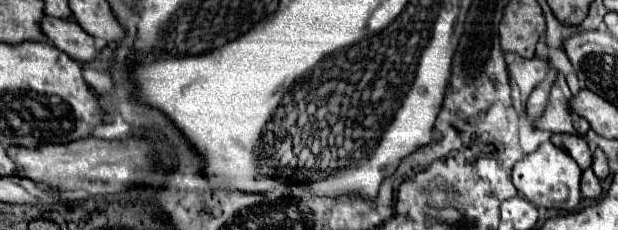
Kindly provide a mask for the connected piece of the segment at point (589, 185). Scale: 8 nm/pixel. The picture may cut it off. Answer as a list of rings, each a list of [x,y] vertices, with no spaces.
[[[588,168],[588,170],[582,172],[582,194],[586,198],[600,198],[600,194],[602,194],[600,180],[594,176],[592,168]]]

